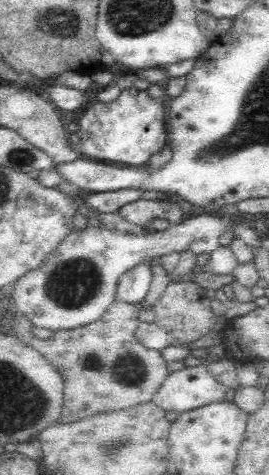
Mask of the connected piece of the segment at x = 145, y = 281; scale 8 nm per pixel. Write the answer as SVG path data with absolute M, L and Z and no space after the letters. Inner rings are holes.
M148 263L136 264L119 278L115 298L131 304L140 303L148 294L152 282L152 269Z

